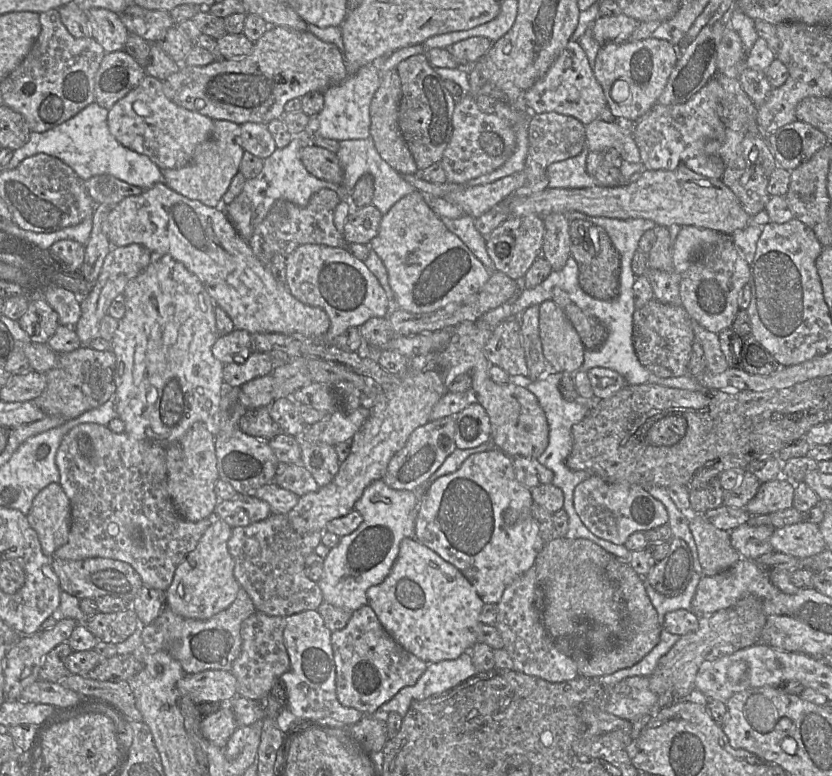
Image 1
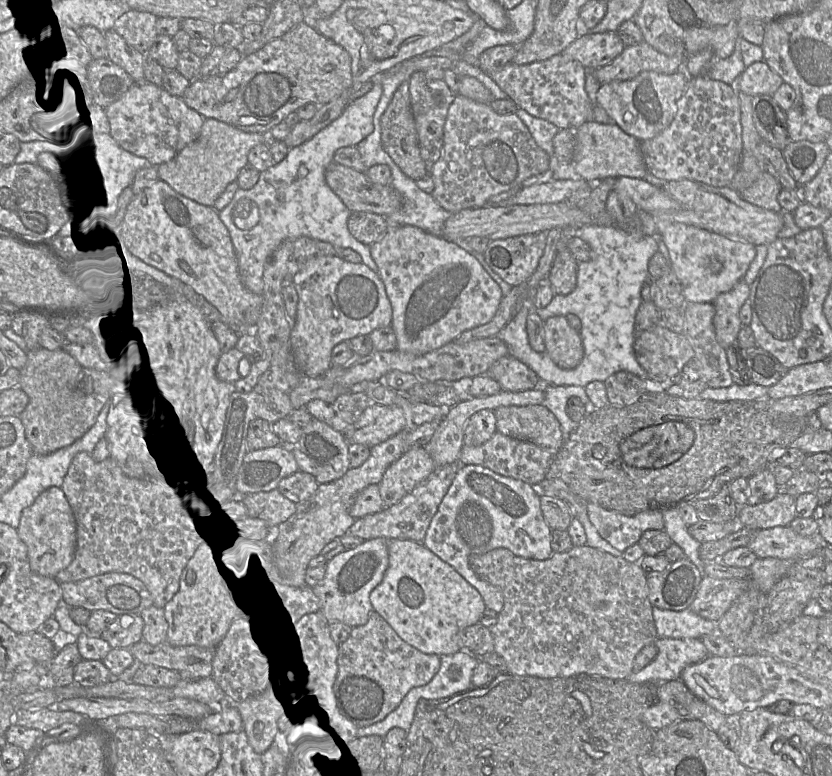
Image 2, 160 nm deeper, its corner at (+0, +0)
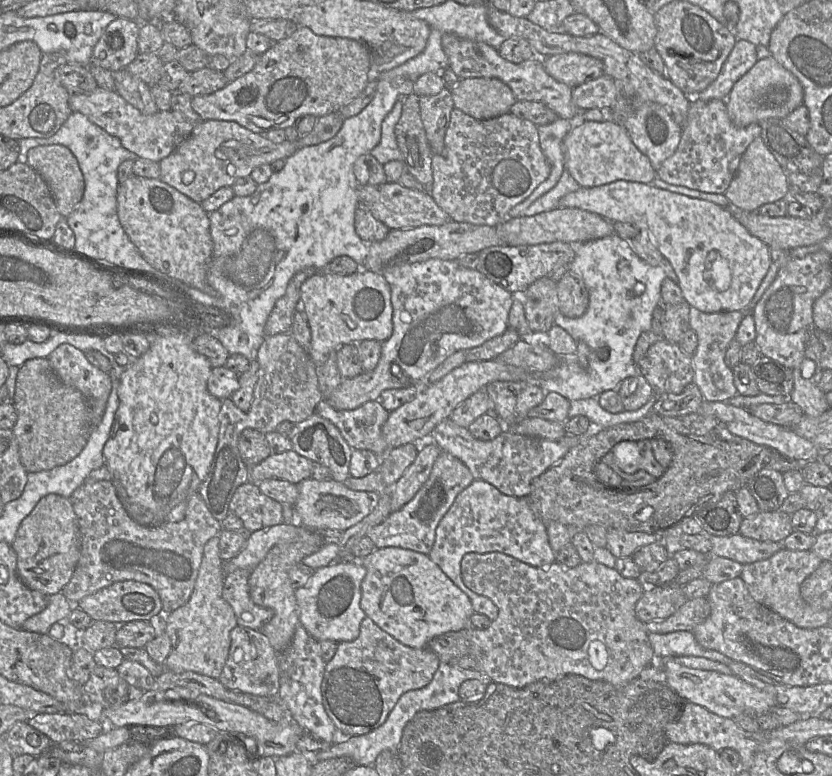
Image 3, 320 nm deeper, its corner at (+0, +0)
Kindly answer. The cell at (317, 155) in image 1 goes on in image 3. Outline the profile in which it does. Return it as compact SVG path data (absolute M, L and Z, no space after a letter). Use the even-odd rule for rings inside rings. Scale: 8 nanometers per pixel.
M387 182L378 185L359 185L359 204L363 205L390 230L415 228L423 225L443 225L452 219L435 202L427 190L415 190L400 185L398 182Z

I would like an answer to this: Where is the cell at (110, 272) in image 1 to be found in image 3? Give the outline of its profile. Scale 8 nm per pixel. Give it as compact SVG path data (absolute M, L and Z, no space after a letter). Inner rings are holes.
M61 344L47 357L58 378L79 390L87 401L92 427L101 421L111 392L111 376L92 365L84 352Z

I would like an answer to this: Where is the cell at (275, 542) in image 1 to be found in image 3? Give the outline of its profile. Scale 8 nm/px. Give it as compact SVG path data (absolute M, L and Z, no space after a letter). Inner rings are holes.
M238 569L225 575L222 596L232 607L237 625L260 630L273 617L273 611L256 605L249 594L250 570Z

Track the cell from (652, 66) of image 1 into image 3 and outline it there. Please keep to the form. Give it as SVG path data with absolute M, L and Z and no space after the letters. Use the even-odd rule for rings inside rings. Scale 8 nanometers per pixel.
M645 103L632 116L616 122L648 157L655 171L675 153L683 130L666 109L656 103Z

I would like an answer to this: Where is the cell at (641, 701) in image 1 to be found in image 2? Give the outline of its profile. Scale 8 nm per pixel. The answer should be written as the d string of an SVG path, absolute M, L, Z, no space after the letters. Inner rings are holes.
M680 679L658 684L657 701L644 712L643 722L656 731L683 720L701 721L714 732L727 722L725 715L692 694Z

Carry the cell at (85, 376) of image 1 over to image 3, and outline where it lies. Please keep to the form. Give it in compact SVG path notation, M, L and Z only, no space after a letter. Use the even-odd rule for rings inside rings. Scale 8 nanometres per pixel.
M32 358L20 367L13 404L17 421L12 431L27 473L62 466L74 459L87 444L93 429L87 401L79 390L58 378L47 358Z

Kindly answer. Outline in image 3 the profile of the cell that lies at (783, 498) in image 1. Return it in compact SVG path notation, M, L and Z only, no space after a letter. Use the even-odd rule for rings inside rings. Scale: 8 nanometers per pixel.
M781 510L774 512L759 511L754 516L743 518L739 533L759 541L783 542L793 530L790 514Z

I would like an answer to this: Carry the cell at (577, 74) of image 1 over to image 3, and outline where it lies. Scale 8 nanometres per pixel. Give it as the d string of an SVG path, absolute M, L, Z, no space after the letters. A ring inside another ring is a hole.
M444 34L441 43L449 60L449 67L460 79L499 79L510 87L517 100L542 103L562 119L570 120L580 112L572 100L574 88L551 77L544 68L543 59L538 55L522 63L511 63L501 57L498 51L491 46L482 42L460 38L455 34Z

